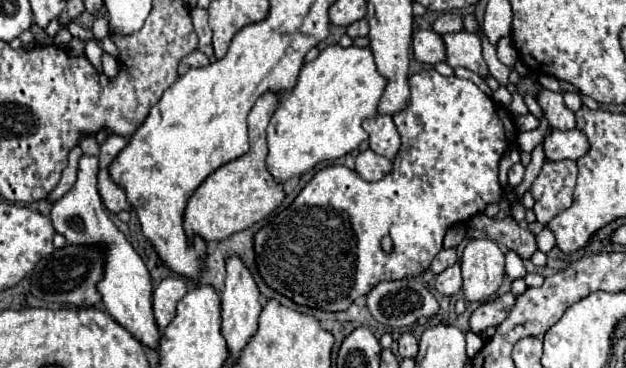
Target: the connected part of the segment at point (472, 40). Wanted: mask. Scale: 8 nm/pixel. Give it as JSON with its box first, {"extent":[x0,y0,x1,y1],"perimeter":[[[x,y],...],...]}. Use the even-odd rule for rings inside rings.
{"extent":[442,32,488,76],"perimeter":[[[456,32],[456,34],[442,34],[444,46],[448,44],[448,66],[464,66],[480,76],[488,74],[488,66],[482,58],[480,36],[472,32]]]}

